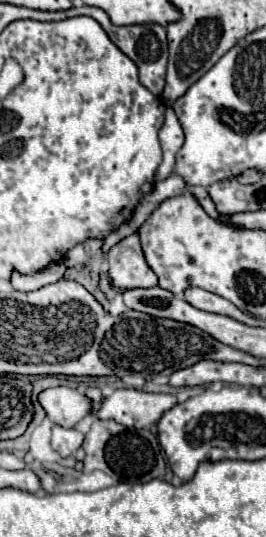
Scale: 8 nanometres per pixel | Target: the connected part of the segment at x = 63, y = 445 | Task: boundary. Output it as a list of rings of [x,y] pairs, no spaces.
[[[56,425],[52,429],[52,447],[62,455],[62,457],[70,457],[74,455],[74,451],[78,451],[84,443],[84,435],[78,429],[64,429],[60,425]]]

